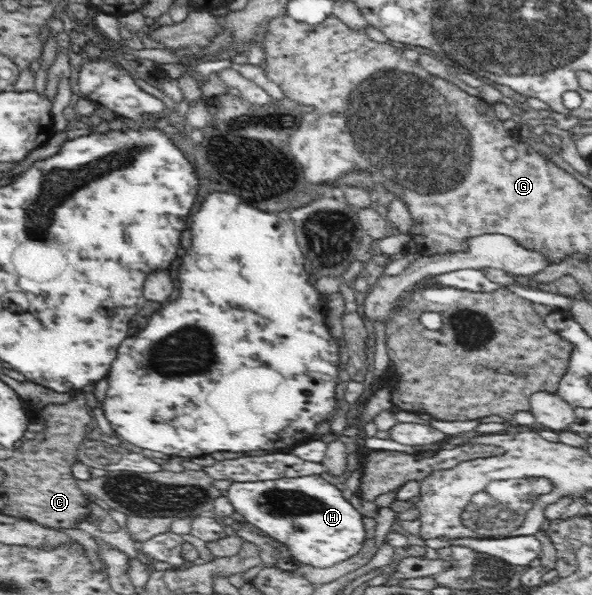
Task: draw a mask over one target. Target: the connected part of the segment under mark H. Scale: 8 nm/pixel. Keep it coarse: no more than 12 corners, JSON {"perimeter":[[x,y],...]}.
{"perimeter":[[315,474],[225,496],[303,565],[356,556],[364,516]]}

